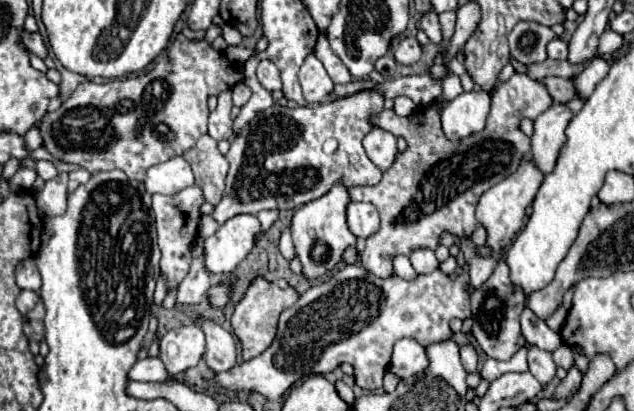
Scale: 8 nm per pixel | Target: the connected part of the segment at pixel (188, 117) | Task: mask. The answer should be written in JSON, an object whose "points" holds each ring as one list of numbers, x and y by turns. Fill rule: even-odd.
{"points":[[177,36,175,42,157,58,155,66,139,76,115,78,109,82,83,82,77,90,55,110,47,112,39,130,43,136,43,146,63,162,79,164,91,174,103,170,123,170,133,180,143,180,149,166,165,162,173,156,181,156,207,132,207,98,235,86,241,78,241,72,229,64,223,52,217,52,209,42,191,42,185,36]]}

